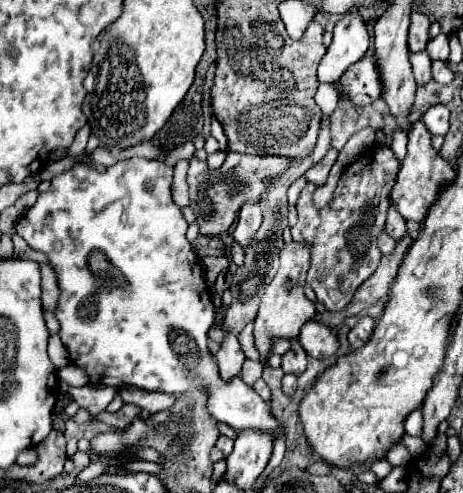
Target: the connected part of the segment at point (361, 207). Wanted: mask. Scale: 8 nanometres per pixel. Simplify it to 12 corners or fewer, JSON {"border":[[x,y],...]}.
{"border":[[373,144],[335,200],[297,202],[307,284],[343,310],[375,272],[387,196],[401,162]]}

